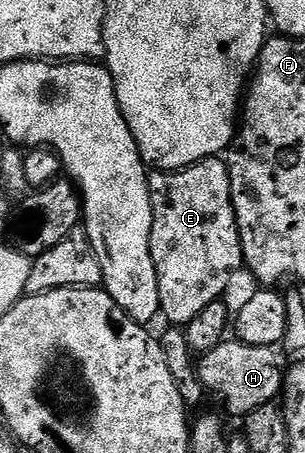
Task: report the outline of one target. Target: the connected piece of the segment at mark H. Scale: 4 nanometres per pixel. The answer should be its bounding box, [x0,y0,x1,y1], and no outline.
[198,341,284,417]

